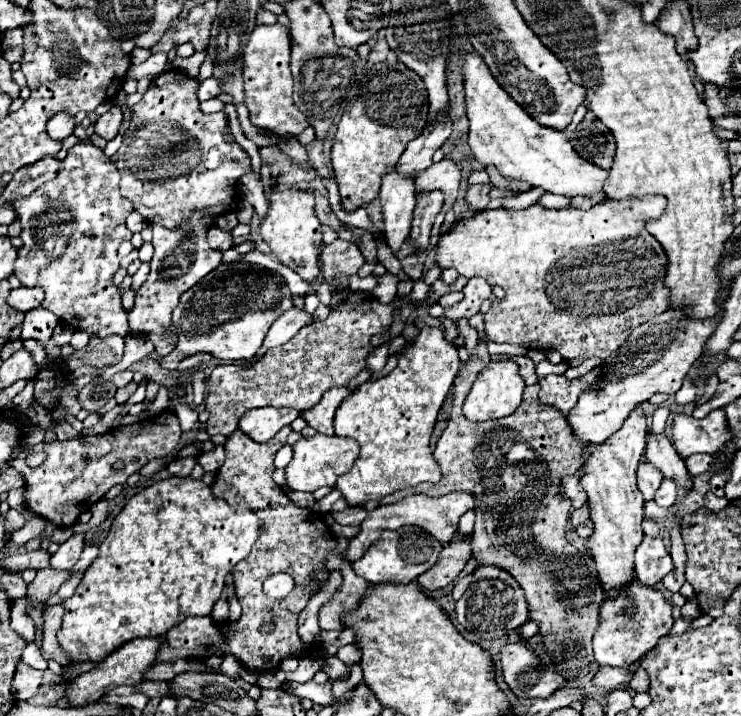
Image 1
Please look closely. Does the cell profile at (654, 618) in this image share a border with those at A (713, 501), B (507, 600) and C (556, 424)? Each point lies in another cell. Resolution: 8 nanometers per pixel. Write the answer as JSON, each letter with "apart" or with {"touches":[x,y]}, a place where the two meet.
{"A":"apart","B":"apart","C":{"touches":[594,633]}}

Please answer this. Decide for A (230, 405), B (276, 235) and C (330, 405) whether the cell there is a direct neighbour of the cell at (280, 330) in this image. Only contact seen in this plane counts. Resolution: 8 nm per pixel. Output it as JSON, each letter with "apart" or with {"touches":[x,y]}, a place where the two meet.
{"A":{"touches":[282,343]},"B":"apart","C":"apart"}

